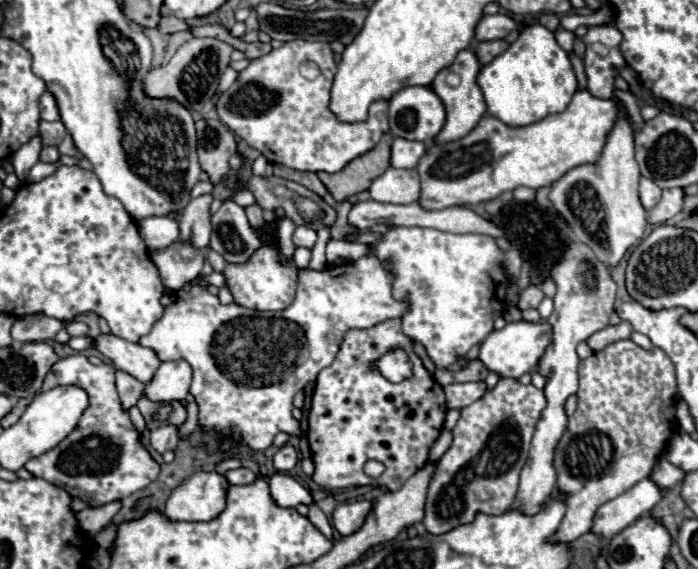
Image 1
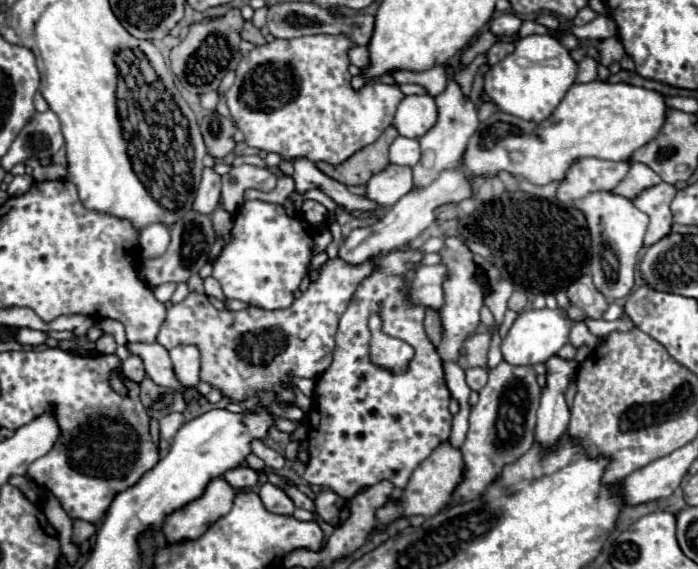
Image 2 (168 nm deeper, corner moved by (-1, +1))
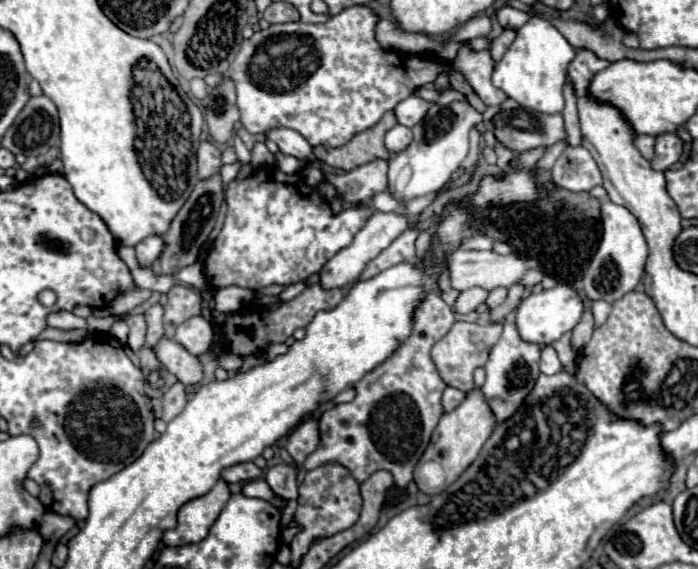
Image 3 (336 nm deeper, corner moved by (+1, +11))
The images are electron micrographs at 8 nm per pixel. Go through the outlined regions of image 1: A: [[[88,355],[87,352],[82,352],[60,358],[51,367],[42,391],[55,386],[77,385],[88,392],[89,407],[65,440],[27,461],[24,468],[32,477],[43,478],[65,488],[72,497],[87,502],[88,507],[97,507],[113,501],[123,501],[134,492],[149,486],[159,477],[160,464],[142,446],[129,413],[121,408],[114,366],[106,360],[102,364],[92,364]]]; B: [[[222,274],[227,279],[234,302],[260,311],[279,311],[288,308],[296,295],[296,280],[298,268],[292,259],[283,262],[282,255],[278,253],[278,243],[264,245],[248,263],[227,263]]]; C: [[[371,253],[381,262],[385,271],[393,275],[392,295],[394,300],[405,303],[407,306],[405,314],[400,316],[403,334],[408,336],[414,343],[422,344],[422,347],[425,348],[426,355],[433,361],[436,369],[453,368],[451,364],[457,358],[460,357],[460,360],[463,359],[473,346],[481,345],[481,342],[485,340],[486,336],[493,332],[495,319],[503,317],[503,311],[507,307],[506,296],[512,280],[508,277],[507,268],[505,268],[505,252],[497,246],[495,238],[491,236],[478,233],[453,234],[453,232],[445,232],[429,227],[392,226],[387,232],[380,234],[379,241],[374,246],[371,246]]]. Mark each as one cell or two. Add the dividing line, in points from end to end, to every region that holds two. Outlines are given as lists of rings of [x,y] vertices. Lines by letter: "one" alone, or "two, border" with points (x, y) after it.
A: one
B: one
C: one

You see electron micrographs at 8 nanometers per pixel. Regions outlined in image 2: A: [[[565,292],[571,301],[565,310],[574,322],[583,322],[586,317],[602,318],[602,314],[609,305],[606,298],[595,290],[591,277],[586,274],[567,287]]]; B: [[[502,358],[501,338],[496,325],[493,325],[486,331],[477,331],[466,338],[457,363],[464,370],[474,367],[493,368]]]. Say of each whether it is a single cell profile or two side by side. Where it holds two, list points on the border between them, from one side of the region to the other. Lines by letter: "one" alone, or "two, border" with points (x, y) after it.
A: one
B: two, border (496, 329), (492, 333), (488, 347), (487, 367)

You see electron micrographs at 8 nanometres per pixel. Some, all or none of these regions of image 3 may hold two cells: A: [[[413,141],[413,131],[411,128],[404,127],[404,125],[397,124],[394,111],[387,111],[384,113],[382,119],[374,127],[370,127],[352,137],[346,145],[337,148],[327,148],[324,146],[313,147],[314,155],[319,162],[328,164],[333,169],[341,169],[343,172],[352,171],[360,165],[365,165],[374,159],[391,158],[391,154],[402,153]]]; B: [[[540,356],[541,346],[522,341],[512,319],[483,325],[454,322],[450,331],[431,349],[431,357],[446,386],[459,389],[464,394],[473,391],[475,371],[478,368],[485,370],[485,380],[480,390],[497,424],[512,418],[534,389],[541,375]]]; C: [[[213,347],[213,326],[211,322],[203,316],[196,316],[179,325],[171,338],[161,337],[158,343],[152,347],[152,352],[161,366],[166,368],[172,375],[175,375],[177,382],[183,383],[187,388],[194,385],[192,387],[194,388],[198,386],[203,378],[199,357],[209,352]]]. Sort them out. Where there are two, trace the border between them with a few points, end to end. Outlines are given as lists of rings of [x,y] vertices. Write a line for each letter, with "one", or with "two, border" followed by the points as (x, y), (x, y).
A: two, border (397, 124), (384, 135), (384, 145), (390, 154)
B: two, border (503, 322), (500, 336), (491, 346), (483, 367)
C: two, border (170, 338), (184, 347), (198, 358)

